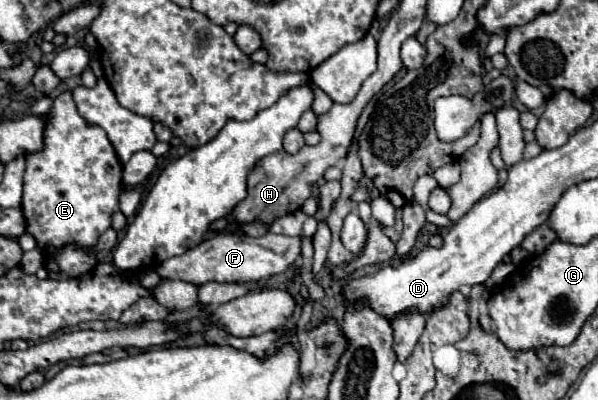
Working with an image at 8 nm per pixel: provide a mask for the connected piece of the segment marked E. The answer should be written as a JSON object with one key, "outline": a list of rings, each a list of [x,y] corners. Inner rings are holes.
{"outline":[[[65,91],[59,97],[55,97],[43,131],[43,149],[37,153],[25,153],[25,161],[27,167],[23,177],[25,183],[21,211],[25,217],[25,231],[37,241],[37,249],[49,253],[51,247],[61,249],[65,245],[75,245],[83,249],[95,245],[99,235],[111,227],[113,213],[119,211],[119,195],[123,191],[123,167],[107,133],[99,125],[89,125],[77,113],[71,91]]]}

